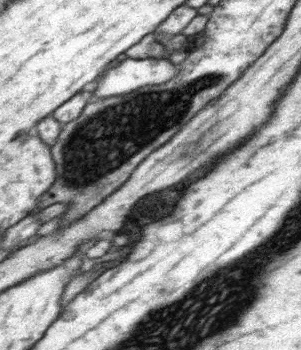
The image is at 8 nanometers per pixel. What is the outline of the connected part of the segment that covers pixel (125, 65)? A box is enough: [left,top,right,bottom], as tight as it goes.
[94,55,177,98]

